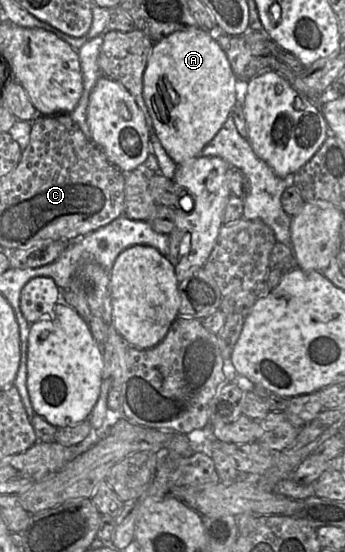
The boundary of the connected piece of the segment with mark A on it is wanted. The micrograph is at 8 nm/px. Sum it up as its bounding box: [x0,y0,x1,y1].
[143,28,236,165]

